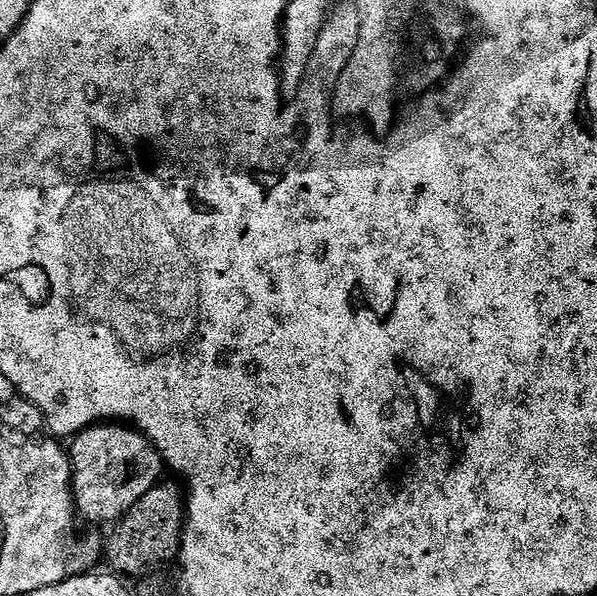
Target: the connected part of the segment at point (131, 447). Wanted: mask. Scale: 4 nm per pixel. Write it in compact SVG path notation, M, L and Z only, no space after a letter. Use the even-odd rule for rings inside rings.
M104 421L96 423L94 427L86 427L70 440L69 458L71 461L71 493L75 496L75 509L80 520L92 519L95 523L114 524L122 519L123 515L149 489L164 478L165 464L159 455L159 450L152 445L141 432L130 425L118 421Z

